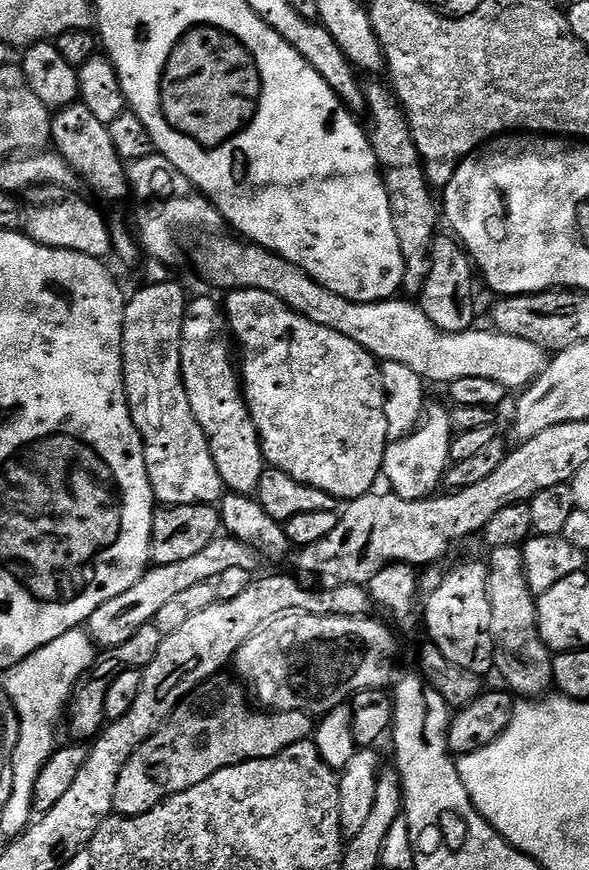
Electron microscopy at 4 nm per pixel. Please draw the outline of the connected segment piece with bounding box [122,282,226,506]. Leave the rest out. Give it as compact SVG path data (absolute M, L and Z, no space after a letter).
M175 282L167 284L144 284L136 293L127 297L124 305L124 325L122 326L122 354L124 355L124 389L126 398L130 406L130 414L134 426L140 432L140 437L144 443L144 453L146 454L146 474L150 478L152 495L161 505L171 506L173 504L211 504L219 505L226 495L226 489L222 478L218 474L218 466L214 466L214 454L210 454L210 446L202 426L198 426L198 418L194 418L194 410L190 410L190 398L186 398L186 386L184 385L184 375L182 374L182 358L180 357L180 347L182 346L182 322L188 309L189 297L184 297L184 292Z

